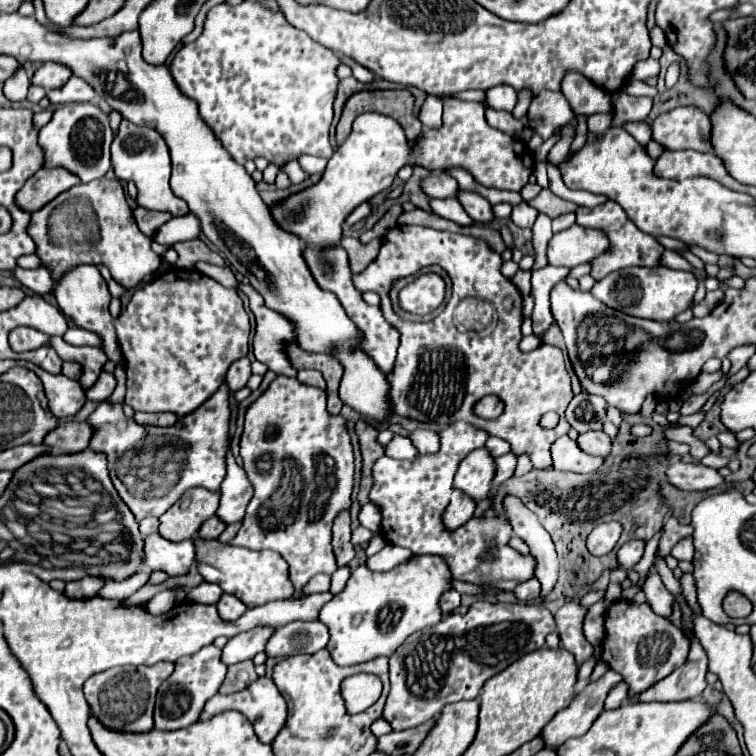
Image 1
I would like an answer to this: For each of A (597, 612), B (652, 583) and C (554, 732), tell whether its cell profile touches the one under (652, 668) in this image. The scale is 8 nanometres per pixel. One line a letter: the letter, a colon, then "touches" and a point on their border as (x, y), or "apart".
A: touches (604, 627)
B: touches (654, 611)
C: touches (617, 671)

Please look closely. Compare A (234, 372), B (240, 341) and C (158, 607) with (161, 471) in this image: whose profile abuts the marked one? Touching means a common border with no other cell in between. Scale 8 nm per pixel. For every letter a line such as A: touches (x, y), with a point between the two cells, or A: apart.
A: touches (228, 387)
B: touches (203, 402)
C: apart

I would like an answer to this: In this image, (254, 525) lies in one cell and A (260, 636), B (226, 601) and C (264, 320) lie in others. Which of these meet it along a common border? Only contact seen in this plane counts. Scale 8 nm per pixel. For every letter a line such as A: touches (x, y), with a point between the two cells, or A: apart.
A: apart
B: apart
C: touches (286, 376)

